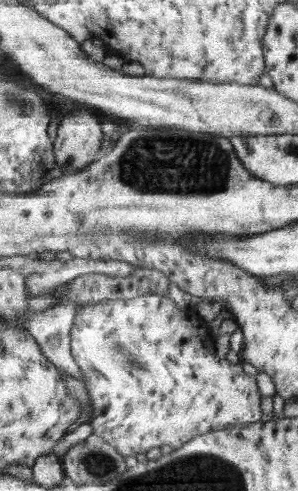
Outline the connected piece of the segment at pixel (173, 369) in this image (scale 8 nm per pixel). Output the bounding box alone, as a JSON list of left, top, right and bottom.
[71,292,266,456]

